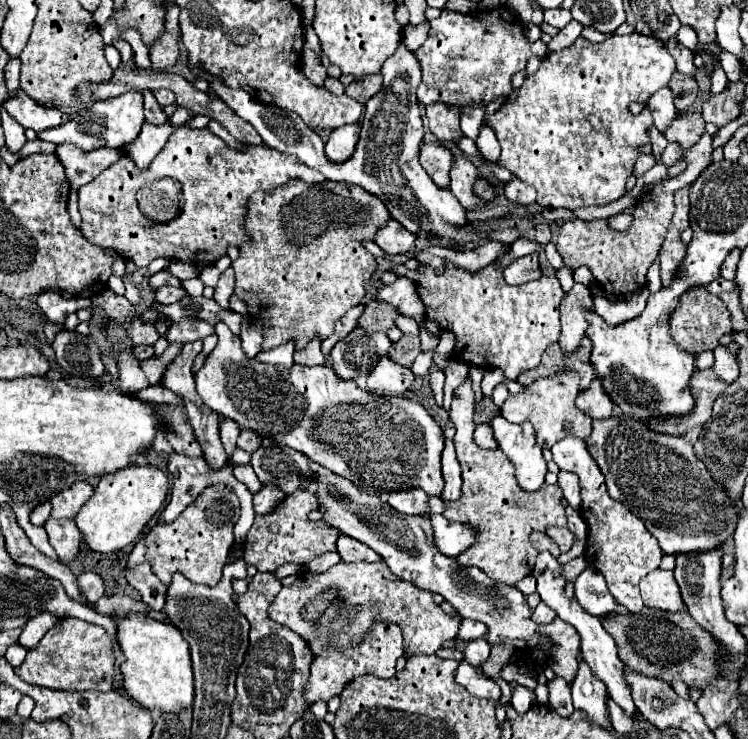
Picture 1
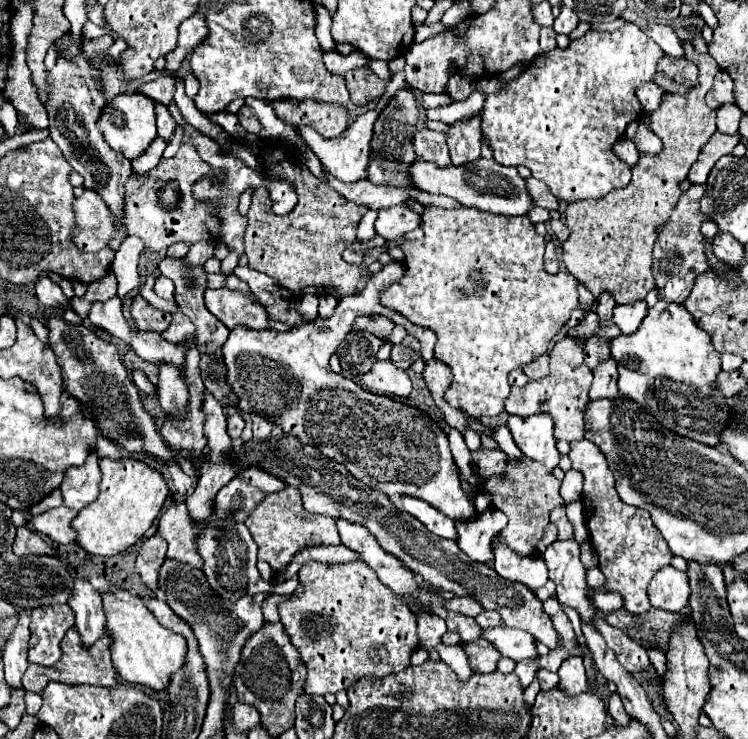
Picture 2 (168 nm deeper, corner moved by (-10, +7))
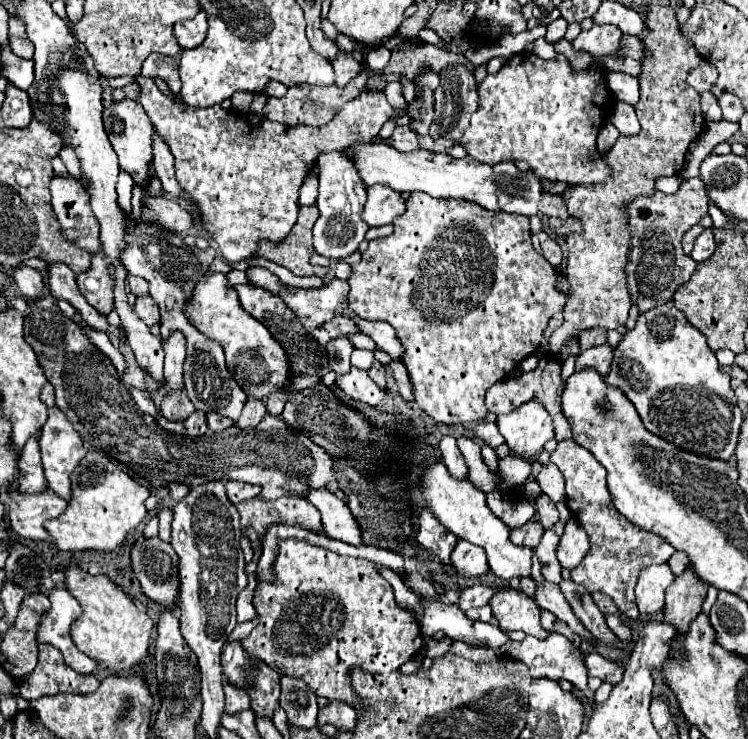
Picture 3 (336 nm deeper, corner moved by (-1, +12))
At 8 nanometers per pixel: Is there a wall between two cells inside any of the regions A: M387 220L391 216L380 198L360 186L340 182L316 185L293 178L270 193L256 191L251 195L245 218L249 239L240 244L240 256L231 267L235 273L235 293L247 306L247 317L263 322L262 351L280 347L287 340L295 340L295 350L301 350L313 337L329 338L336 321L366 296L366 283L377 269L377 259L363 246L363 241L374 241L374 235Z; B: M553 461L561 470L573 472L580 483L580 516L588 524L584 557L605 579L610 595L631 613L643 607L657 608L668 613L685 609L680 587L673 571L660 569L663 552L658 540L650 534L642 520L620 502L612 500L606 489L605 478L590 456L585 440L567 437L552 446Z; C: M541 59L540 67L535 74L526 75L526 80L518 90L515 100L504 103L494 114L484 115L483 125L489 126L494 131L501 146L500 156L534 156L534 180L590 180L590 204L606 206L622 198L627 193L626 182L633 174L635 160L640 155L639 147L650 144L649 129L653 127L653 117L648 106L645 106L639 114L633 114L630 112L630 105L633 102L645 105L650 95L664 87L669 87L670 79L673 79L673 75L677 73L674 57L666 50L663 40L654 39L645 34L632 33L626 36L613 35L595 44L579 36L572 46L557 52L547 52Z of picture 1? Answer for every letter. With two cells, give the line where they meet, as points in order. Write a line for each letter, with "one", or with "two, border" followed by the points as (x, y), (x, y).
A: one
B: two, border (658, 568), (650, 571), (638, 583), (641, 601), (644, 606)
C: one

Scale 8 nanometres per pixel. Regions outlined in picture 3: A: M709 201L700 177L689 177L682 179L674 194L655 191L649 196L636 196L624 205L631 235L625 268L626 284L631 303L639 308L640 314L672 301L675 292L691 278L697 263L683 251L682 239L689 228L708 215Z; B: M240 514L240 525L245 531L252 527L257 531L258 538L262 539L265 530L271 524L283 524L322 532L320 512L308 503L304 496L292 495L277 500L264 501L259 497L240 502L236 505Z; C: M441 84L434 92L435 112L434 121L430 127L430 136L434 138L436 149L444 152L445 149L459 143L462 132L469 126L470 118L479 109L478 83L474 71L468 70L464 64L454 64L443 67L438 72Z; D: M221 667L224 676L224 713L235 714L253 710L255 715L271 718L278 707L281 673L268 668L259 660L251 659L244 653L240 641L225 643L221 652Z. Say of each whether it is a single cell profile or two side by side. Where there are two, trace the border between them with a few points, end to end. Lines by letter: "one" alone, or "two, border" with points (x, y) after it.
A: one
B: one
C: one
D: two, border (224, 681), (240, 687), (246, 693), (249, 697), (250, 709)

